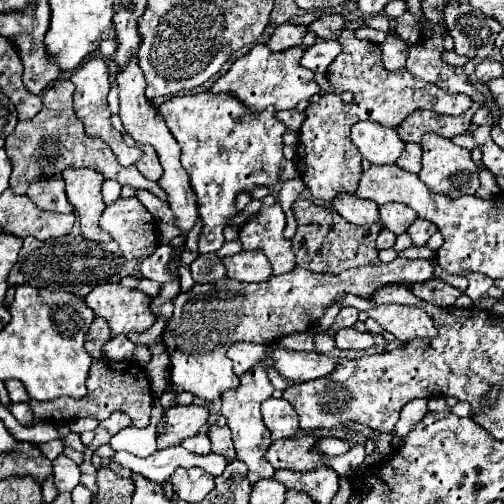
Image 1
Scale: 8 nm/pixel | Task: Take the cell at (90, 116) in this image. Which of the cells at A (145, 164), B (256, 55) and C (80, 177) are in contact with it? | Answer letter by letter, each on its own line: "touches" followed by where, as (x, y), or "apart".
A: touches (133, 147)
B: apart
C: apart

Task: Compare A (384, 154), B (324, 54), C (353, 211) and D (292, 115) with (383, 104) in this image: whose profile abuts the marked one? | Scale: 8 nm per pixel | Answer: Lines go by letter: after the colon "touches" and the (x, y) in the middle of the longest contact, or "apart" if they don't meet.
A: touches (367, 120)
B: touches (337, 55)
C: touches (339, 195)
D: touches (302, 120)

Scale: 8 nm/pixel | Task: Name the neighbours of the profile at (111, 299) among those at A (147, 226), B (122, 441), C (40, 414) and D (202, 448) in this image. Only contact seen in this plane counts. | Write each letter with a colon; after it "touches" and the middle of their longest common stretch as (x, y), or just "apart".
A: apart
B: apart
C: touches (107, 324)
D: apart

